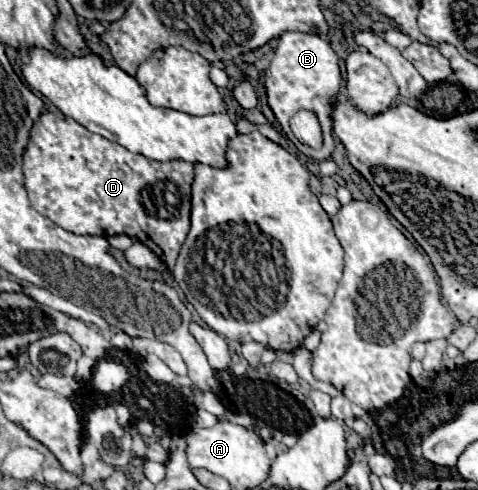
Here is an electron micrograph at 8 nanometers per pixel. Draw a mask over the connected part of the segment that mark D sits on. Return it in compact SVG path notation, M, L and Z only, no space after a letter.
M42 112L30 130L30 140L22 156L22 172L32 206L60 228L74 234L104 238L126 234L146 244L170 272L174 270L174 262L190 228L190 184L194 178L192 164L184 160L158 162L142 154L132 154L116 142L90 134L82 124L66 118L62 112Z

